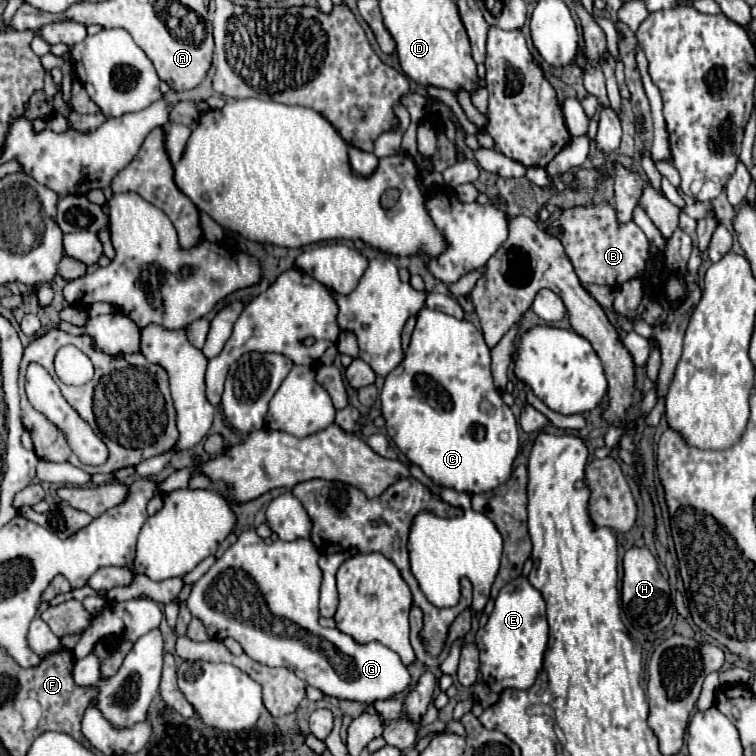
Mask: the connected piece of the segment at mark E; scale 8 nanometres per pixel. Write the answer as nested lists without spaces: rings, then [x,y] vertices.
[[[519,576],[505,584],[495,598],[495,608],[487,624],[479,628],[475,636],[475,644],[481,654],[479,672],[487,686],[497,694],[505,688],[531,688],[537,678],[539,666],[543,664],[547,632],[549,630],[545,618],[545,600],[539,590],[535,590],[525,576]]]

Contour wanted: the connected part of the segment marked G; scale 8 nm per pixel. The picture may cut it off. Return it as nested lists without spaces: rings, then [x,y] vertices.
[[[245,530],[245,532],[239,534],[237,542],[235,542],[235,544],[209,568],[209,572],[203,574],[201,580],[193,584],[191,594],[189,594],[189,598],[187,598],[187,608],[189,608],[189,612],[191,612],[195,618],[199,618],[199,620],[205,624],[207,632],[211,634],[211,638],[215,638],[215,640],[225,640],[227,636],[235,638],[235,640],[243,646],[245,654],[247,654],[249,658],[253,658],[255,662],[261,662],[261,664],[267,664],[267,666],[283,666],[283,668],[289,668],[289,670],[295,672],[301,680],[305,680],[305,682],[311,684],[313,688],[321,690],[325,696],[335,696],[335,698],[343,698],[343,700],[355,700],[355,702],[363,702],[363,704],[373,704],[373,702],[377,702],[377,700],[389,700],[389,698],[393,698],[393,696],[397,696],[397,694],[409,692],[409,688],[411,688],[411,674],[409,674],[407,666],[401,662],[401,658],[399,658],[393,650],[387,650],[387,648],[385,648],[383,644],[379,644],[379,642],[369,642],[369,644],[359,646],[351,636],[339,632],[337,628],[323,628],[323,626],[319,626],[319,582],[321,582],[321,570],[319,570],[319,566],[317,566],[317,558],[319,558],[319,552],[315,550],[315,546],[313,546],[311,540],[299,540],[299,542],[275,540],[273,544],[267,546],[267,544],[255,534],[255,530]]]

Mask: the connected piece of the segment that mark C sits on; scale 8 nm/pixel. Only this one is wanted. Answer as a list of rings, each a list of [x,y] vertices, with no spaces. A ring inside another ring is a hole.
[[[423,308],[403,362],[385,378],[381,408],[389,436],[413,464],[443,488],[481,494],[505,484],[513,474],[513,462],[519,450],[517,420],[493,386],[489,364],[489,348],[483,334],[471,322]]]

